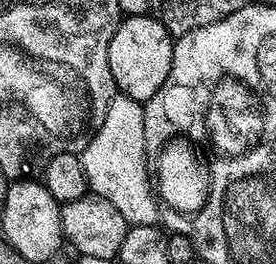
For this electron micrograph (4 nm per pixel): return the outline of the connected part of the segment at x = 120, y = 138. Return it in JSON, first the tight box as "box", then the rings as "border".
{"box":[81,93,161,227],"border":[[[116,93],[115,99],[109,104],[109,112],[105,112],[101,128],[97,128],[93,140],[89,140],[81,152],[90,193],[109,200],[109,204],[113,204],[113,208],[125,216],[128,227],[153,226],[161,218],[161,206],[149,173],[143,107],[144,103]]]}

